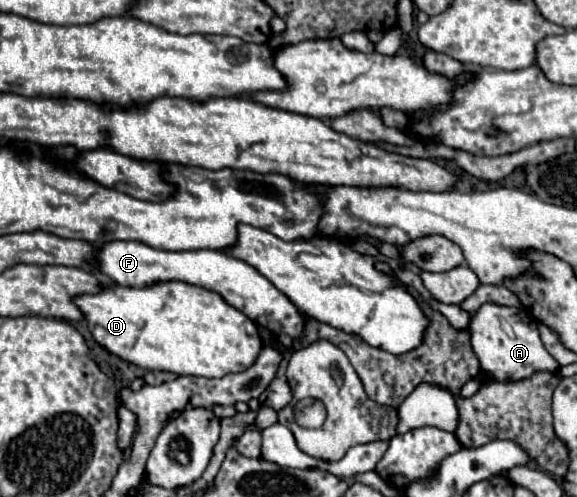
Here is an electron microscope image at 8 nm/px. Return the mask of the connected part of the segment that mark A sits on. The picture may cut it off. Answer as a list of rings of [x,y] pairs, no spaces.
[[[483,304],[469,322],[469,334],[473,352],[477,354],[481,368],[499,382],[523,380],[537,370],[549,370],[549,372],[559,370],[559,362],[545,350],[539,338],[537,320],[527,310],[499,304]]]

